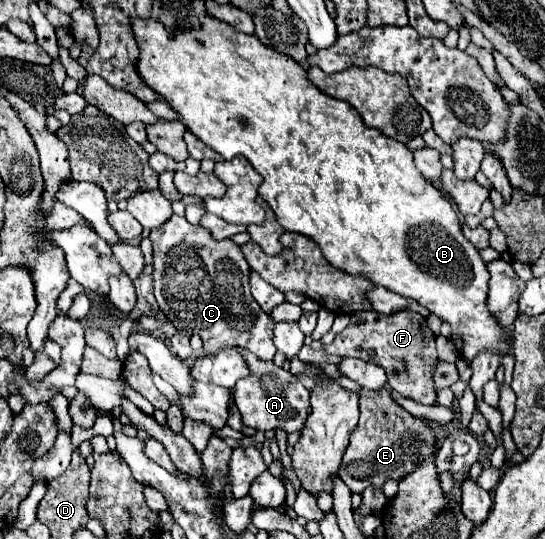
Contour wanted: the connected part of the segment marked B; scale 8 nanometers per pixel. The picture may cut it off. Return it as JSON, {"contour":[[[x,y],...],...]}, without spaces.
{"contour":[[[212,16],[200,18],[200,24],[202,24],[200,30],[182,30],[182,32],[176,32],[174,38],[170,38],[170,32],[162,24],[158,24],[154,20],[134,20],[134,34],[136,34],[136,40],[140,42],[138,44],[140,46],[138,72],[144,78],[144,82],[150,88],[154,88],[180,114],[184,126],[194,136],[198,136],[204,144],[208,144],[212,150],[222,154],[224,160],[232,160],[236,154],[242,154],[244,158],[248,158],[248,162],[254,166],[254,170],[264,176],[264,182],[262,182],[258,194],[274,210],[276,220],[280,222],[280,226],[284,230],[288,230],[288,232],[296,232],[296,234],[304,234],[304,236],[312,238],[320,246],[320,250],[322,250],[324,258],[328,260],[328,264],[332,264],[336,270],[348,272],[352,276],[364,276],[374,286],[382,286],[386,290],[392,290],[392,292],[396,292],[396,294],[400,294],[404,298],[412,298],[414,302],[424,306],[430,314],[436,314],[438,318],[446,320],[450,324],[450,328],[452,328],[452,342],[454,342],[454,346],[460,352],[460,358],[464,362],[470,364],[472,358],[476,354],[480,354],[480,352],[492,352],[492,354],[500,354],[500,356],[510,352],[510,344],[508,344],[506,334],[502,332],[502,326],[498,324],[498,320],[490,314],[490,310],[486,306],[488,280],[490,280],[486,262],[482,260],[480,252],[472,246],[472,242],[468,242],[464,238],[460,220],[458,220],[450,200],[438,188],[434,188],[428,180],[424,180],[420,176],[420,172],[414,166],[414,158],[412,158],[412,152],[408,150],[408,146],[394,140],[394,138],[382,136],[378,130],[372,130],[372,128],[364,126],[360,114],[348,102],[332,98],[332,96],[320,92],[306,78],[306,70],[298,62],[292,62],[288,56],[284,56],[280,52],[274,52],[272,48],[260,44],[260,40],[256,40],[256,36],[242,34],[242,32],[234,30],[232,26],[220,22],[220,20],[212,18]]]}

